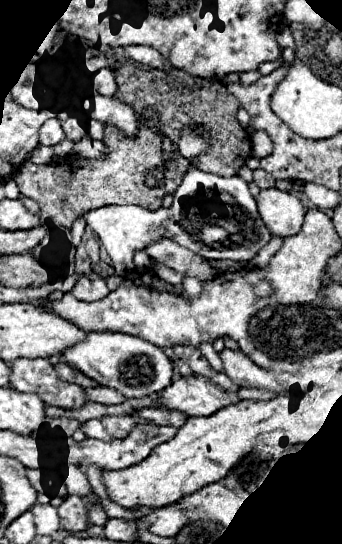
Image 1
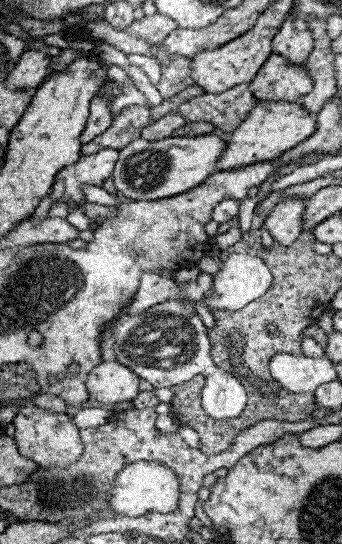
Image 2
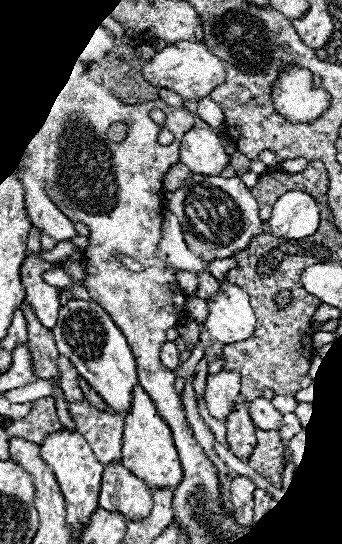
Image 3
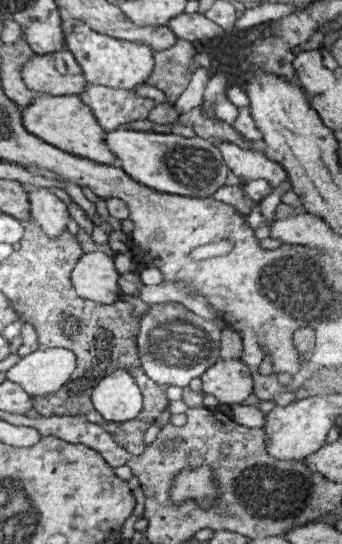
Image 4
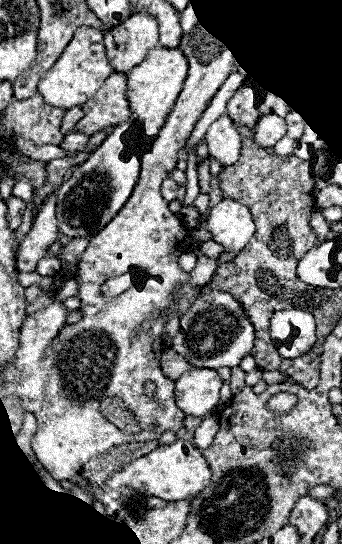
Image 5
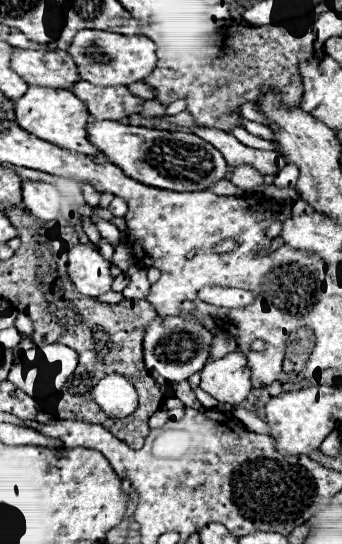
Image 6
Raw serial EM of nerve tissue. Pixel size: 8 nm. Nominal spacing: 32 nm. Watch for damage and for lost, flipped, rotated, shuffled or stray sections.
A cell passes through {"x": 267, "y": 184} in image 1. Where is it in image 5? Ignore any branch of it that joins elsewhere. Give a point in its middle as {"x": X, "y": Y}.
{"x": 237, "y": 381}

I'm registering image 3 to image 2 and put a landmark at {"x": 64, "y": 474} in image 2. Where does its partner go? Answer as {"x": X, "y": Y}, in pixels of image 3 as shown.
{"x": 229, "y": 51}

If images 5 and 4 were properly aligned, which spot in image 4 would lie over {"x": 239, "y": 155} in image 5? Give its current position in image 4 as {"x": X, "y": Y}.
{"x": 43, "y": 228}

